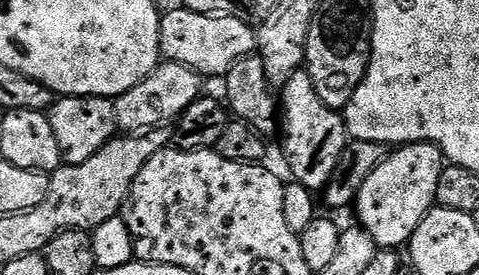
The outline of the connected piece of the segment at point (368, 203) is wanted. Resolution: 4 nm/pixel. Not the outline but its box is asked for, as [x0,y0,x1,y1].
[354,143,445,249]

